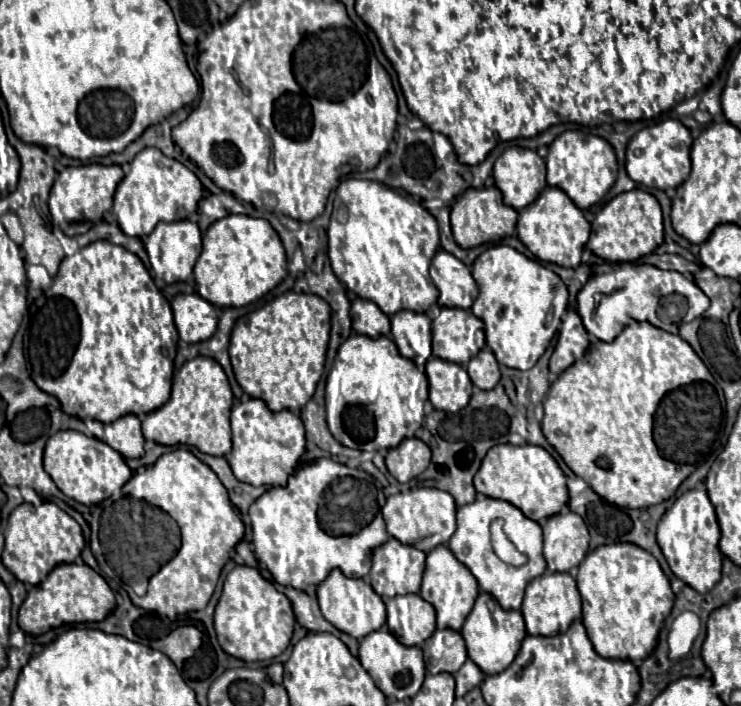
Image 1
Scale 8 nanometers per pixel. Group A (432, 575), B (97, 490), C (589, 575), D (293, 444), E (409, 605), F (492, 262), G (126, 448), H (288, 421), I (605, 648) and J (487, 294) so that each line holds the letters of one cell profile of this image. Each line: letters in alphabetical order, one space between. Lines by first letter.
A
B
C I
D H
E
F J
G

